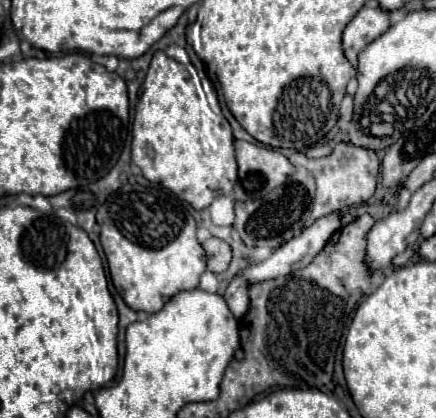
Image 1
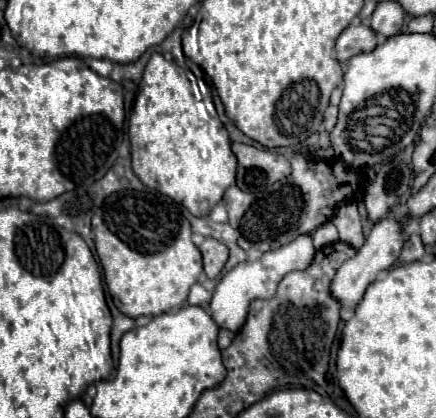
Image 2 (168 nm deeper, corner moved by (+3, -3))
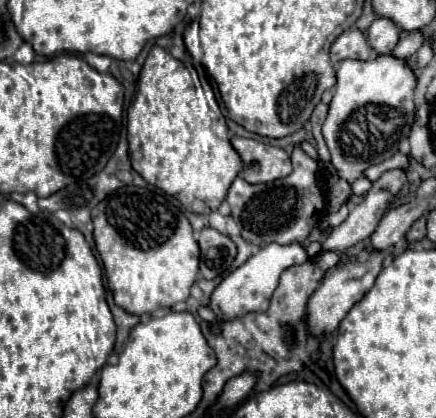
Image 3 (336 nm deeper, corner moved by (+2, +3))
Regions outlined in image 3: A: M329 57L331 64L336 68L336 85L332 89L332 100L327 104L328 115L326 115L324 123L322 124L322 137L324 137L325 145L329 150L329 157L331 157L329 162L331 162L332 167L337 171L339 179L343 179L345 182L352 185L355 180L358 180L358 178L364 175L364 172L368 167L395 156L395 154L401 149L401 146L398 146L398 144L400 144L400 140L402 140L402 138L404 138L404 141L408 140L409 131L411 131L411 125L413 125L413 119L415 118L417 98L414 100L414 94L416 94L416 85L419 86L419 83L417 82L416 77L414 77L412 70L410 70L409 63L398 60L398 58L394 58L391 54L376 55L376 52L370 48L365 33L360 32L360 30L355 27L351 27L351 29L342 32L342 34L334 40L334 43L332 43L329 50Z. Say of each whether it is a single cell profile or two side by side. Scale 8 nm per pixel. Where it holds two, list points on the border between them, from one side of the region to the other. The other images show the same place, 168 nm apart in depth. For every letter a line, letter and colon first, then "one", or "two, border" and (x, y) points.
A: two, border (377, 55), (366, 60), (343, 59), (335, 67)

